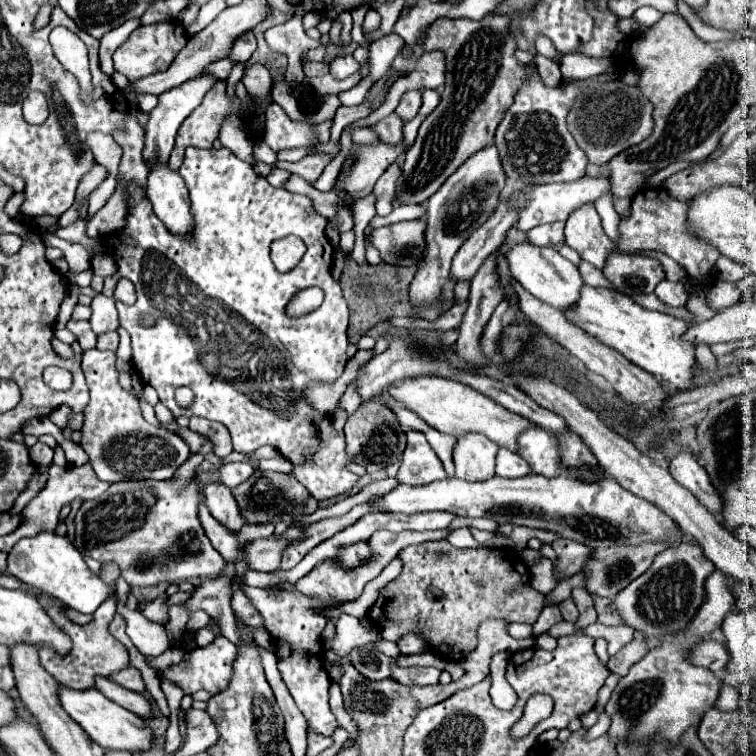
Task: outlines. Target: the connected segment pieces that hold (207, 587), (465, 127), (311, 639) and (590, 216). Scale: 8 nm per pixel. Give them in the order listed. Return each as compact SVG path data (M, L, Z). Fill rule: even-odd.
M222 572L220 576L208 578L206 582L200 584L200 588L194 592L194 596L186 602L190 612L196 608L206 610L208 616L216 618L220 622L222 634L232 640L236 646L240 644L240 638L236 634L236 620L232 616L232 582L234 582L236 572Z
M490 12L482 20L474 22L468 18L438 18L426 36L424 50L442 50L446 54L446 86L444 96L438 108L422 122L414 146L408 150L408 156L402 166L402 178L396 184L396 200L400 204L422 204L426 202L438 188L444 184L468 156L474 156L480 148L486 148L488 144L494 144L494 134L504 118L504 112L512 106L512 100L516 96L516 88L520 86L520 80L524 80L524 72L528 68L514 58L516 40L510 36L510 16Z
M246 586L244 592L264 616L270 636L276 638L276 656L278 656L278 668L280 668L282 680L288 686L300 712L306 716L308 726L320 732L322 736L332 736L340 724L328 706L328 688L332 680L322 666L324 652L320 644L320 634L326 626L326 618L320 616L314 610L312 600L300 592L286 592L286 590L270 592L270 590L250 588L250 586Z
M592 204L576 210L566 222L566 244L574 248L582 260L602 270L616 244L606 236L602 220Z

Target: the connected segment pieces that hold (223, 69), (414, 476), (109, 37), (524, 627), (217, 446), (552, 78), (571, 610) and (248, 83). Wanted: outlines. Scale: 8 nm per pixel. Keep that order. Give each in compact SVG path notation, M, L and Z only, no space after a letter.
M218 60L218 62L214 62L212 68L204 68L202 74L210 74L210 76L214 76L216 80L226 80L234 64L236 64L234 60Z
M408 432L408 446L402 454L402 466L396 480L400 484L422 486L434 480L448 478L436 452L430 448L422 432Z
M128 20L122 26L118 26L116 30L112 30L110 34L106 34L100 40L100 66L104 70L104 74L114 74L114 66L112 66L112 54L114 50L130 36L132 30L136 30L136 26L140 26L140 20Z
M510 624L508 632L514 638L530 638L532 636L532 626L530 624Z
M190 418L190 428L202 436L206 436L212 442L212 452L220 458L228 456L232 452L230 432L220 422L212 422L206 418Z
M538 56L538 58L536 58L536 66L538 66L540 78L544 80L546 86L558 86L558 84L560 84L562 74L560 74L560 66L558 66L556 62L552 62L550 58Z
M572 598L564 600L558 608L560 608L560 612L562 612L564 620L568 620L568 622L576 622L576 618L578 618L578 608L576 608L576 604L574 604L574 600L572 600Z
M250 64L244 72L242 84L246 86L248 92L252 92L258 98L270 98L270 90L272 90L272 78L266 66L262 64Z

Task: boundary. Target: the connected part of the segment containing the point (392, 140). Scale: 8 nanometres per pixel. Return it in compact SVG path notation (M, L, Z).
M392 112L390 116L386 116L384 120L380 120L376 124L370 124L368 128L372 128L380 136L380 140L384 140L392 146L400 144L400 140L402 140L402 120L400 120L400 116L396 116L396 112Z

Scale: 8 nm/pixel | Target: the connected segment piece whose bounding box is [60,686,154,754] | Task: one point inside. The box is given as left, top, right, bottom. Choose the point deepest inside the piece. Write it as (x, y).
(115, 728)

